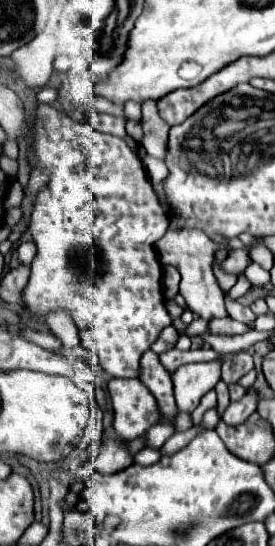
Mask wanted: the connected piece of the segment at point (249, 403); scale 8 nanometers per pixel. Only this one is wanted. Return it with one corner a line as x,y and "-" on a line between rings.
248,391
240,401
234,401
234,403
230,403
228,407
226,407
226,411
222,413
222,421
226,423
226,425
240,425
240,423
244,423
252,413
254,413
254,409
256,409
256,395
252,393
252,391

